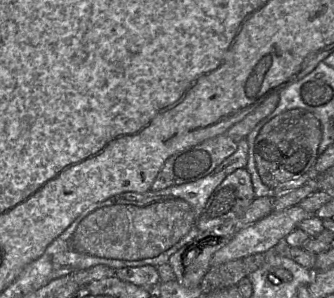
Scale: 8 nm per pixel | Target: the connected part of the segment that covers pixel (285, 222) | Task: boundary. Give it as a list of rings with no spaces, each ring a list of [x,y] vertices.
[[[292,206],[268,216],[238,231],[232,239],[214,253],[210,267],[247,257],[266,253],[285,237],[304,219],[316,216],[300,206]]]

